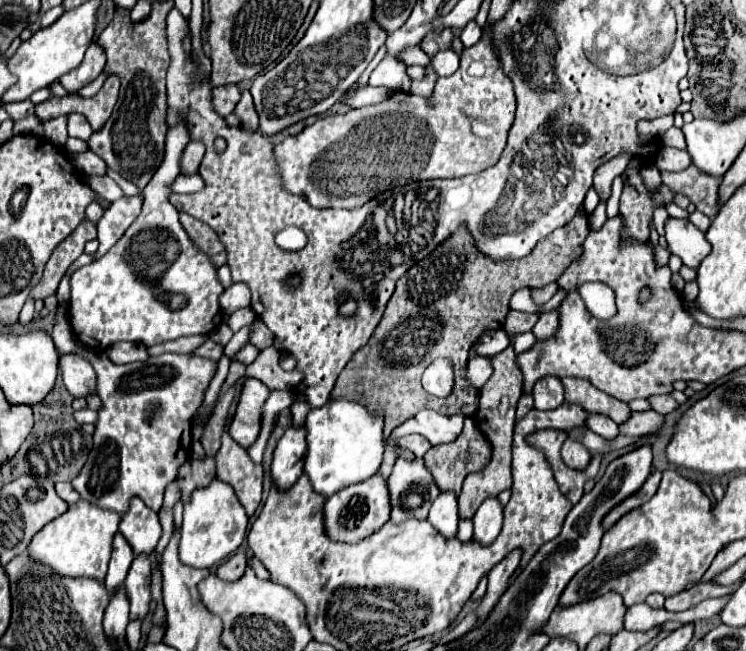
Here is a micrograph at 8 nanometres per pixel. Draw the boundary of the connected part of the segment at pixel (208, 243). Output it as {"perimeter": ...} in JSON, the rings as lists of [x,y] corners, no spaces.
{"perimeter":[[[180,213],[180,223],[184,225],[186,233],[194,239],[194,243],[198,247],[202,247],[204,253],[210,255],[210,259],[216,263],[216,265],[226,265],[226,249],[224,245],[220,243],[218,235],[202,221],[186,215],[186,213]]]}

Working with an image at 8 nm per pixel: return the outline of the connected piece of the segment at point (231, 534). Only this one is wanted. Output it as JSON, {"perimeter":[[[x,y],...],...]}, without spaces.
{"perimeter":[[[214,479],[208,487],[196,489],[192,493],[190,505],[184,505],[184,525],[178,547],[180,561],[196,569],[208,569],[212,565],[218,565],[242,545],[246,529],[248,515],[234,497],[234,491],[230,489],[230,485]]]}

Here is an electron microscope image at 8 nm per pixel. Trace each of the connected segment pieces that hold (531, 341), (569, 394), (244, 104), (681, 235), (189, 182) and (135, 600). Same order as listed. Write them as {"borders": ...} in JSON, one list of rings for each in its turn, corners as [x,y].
{"borders":[[[[522,333],[518,337],[510,337],[510,343],[514,345],[514,351],[520,355],[520,353],[524,353],[536,345],[536,337],[532,333]]],[[[560,379],[564,385],[564,399],[570,403],[580,403],[588,413],[598,413],[610,417],[616,425],[622,425],[630,417],[630,407],[590,385],[584,379]]],[[[242,91],[242,99],[238,101],[234,113],[244,121],[246,129],[258,129],[258,115],[252,103],[252,95],[248,91]]],[[[668,219],[666,221],[666,241],[668,241],[670,253],[678,255],[682,263],[690,269],[698,269],[702,259],[712,249],[704,233],[696,229],[688,219]]],[[[180,173],[180,175],[170,183],[170,189],[172,189],[172,193],[194,193],[194,191],[202,189],[202,185],[204,185],[204,181],[202,181],[202,177],[200,177],[198,173],[194,173],[194,175],[184,175],[184,173]]],[[[136,557],[130,573],[124,581],[124,591],[130,601],[130,619],[142,621],[150,609],[150,561],[146,557]]]]}

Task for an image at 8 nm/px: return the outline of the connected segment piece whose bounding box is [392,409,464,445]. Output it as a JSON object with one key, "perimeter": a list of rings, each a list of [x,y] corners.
{"perimeter":[[[424,409],[402,423],[398,429],[394,429],[392,435],[402,437],[408,433],[418,433],[426,437],[432,445],[440,445],[450,443],[458,437],[458,433],[462,431],[462,421],[462,415],[445,416],[431,409]]]}

